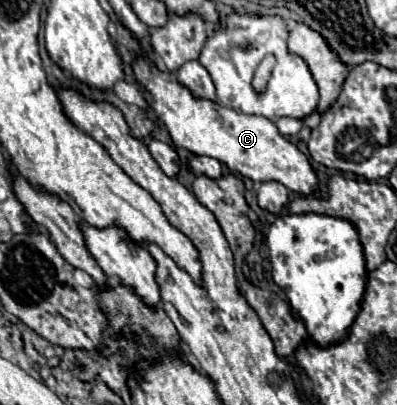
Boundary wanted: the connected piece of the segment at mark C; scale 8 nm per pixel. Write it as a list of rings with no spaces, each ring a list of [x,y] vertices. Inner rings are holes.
[[[146,56],[134,64],[134,74],[140,86],[152,94],[150,110],[158,114],[160,124],[170,132],[176,146],[182,146],[198,156],[212,156],[226,164],[232,172],[238,172],[254,182],[274,180],[300,196],[310,196],[318,190],[318,176],[310,166],[308,156],[302,154],[288,138],[284,138],[272,120],[238,114],[222,104],[194,98],[190,90],[172,80],[168,72],[156,68]]]

